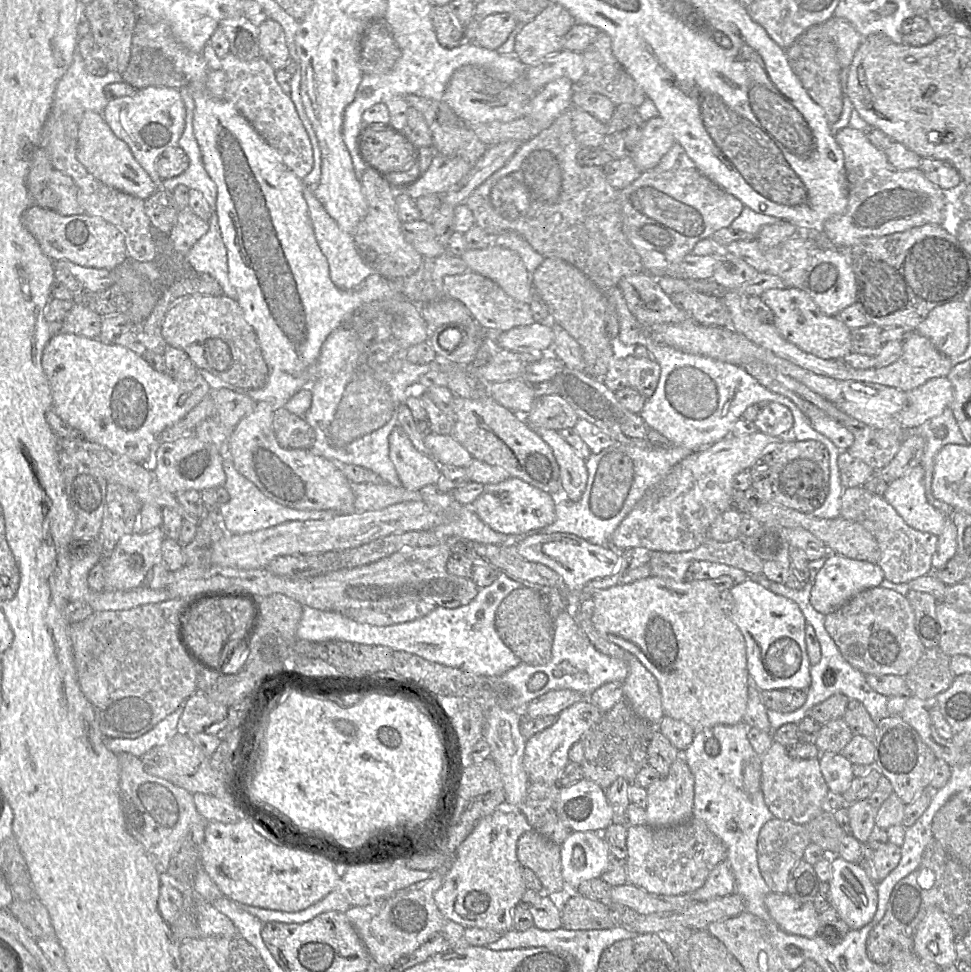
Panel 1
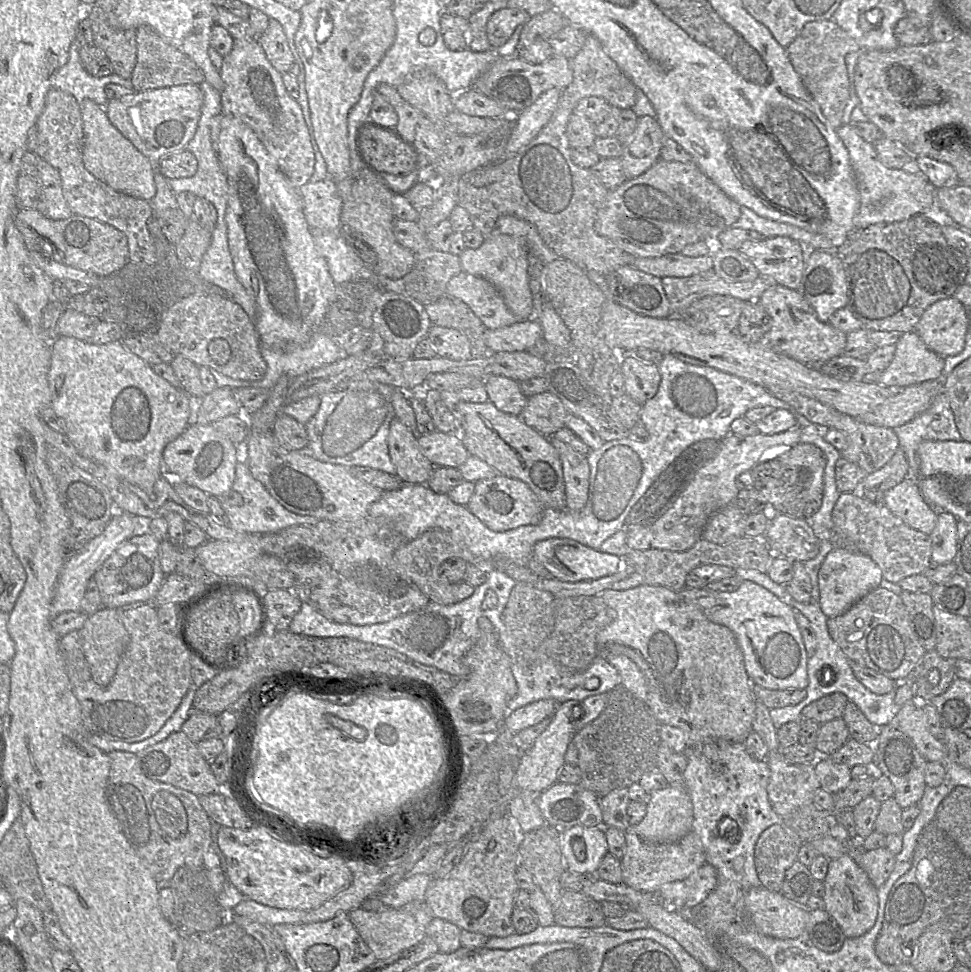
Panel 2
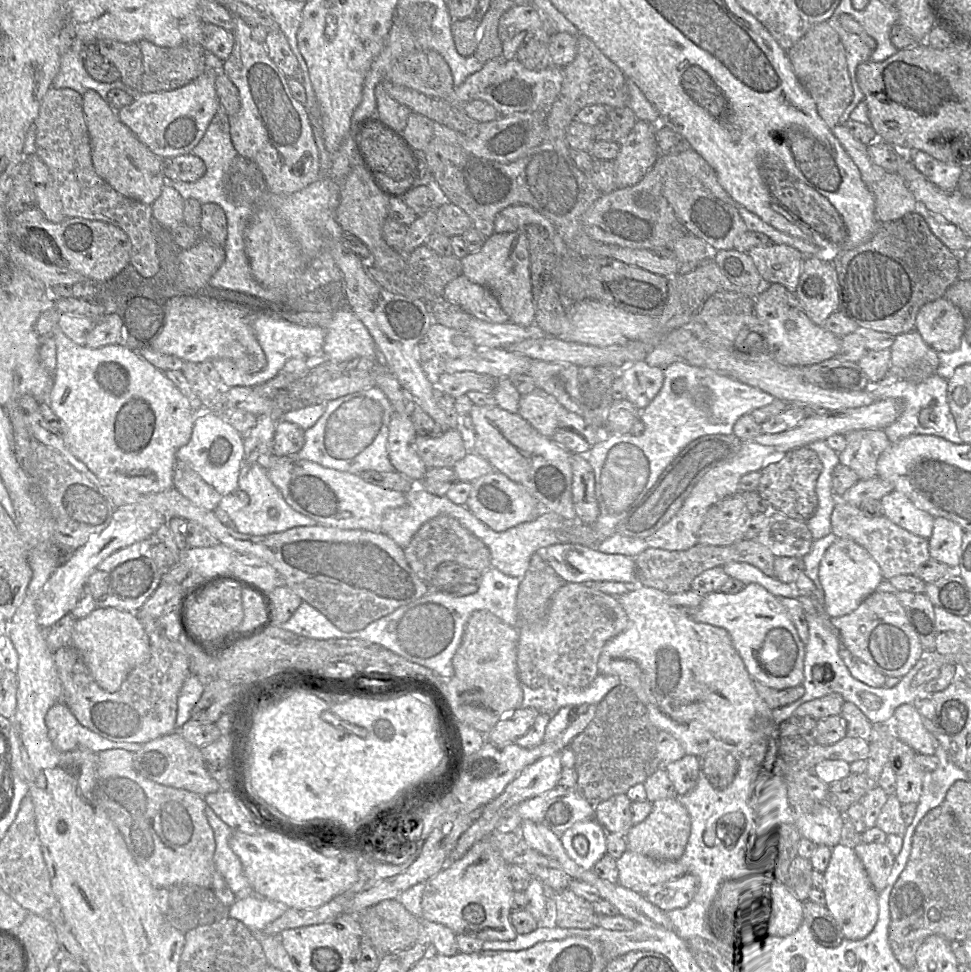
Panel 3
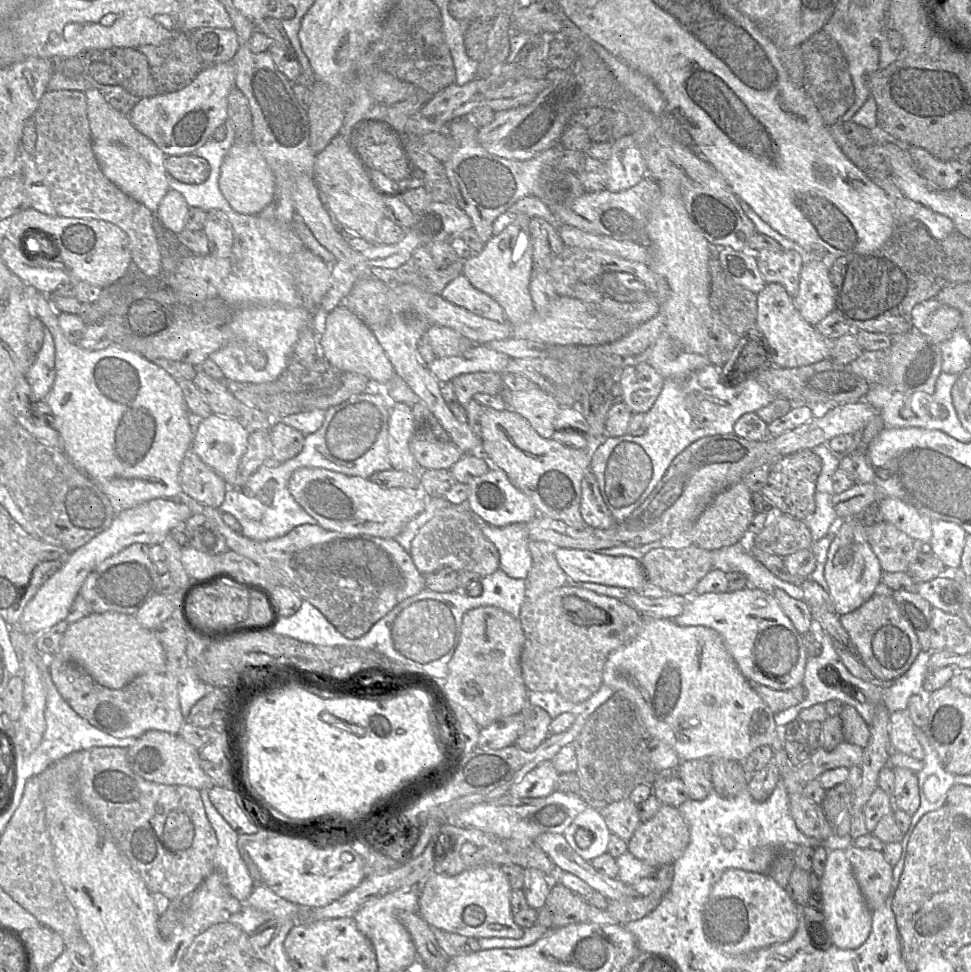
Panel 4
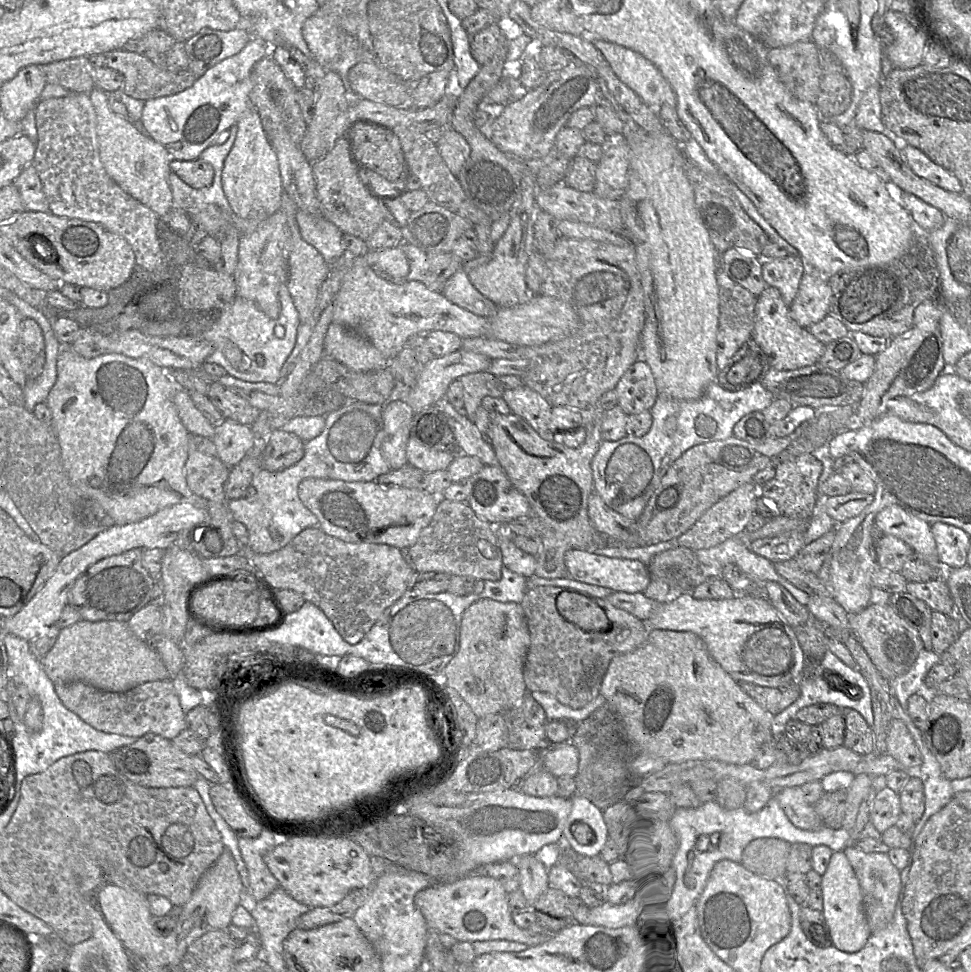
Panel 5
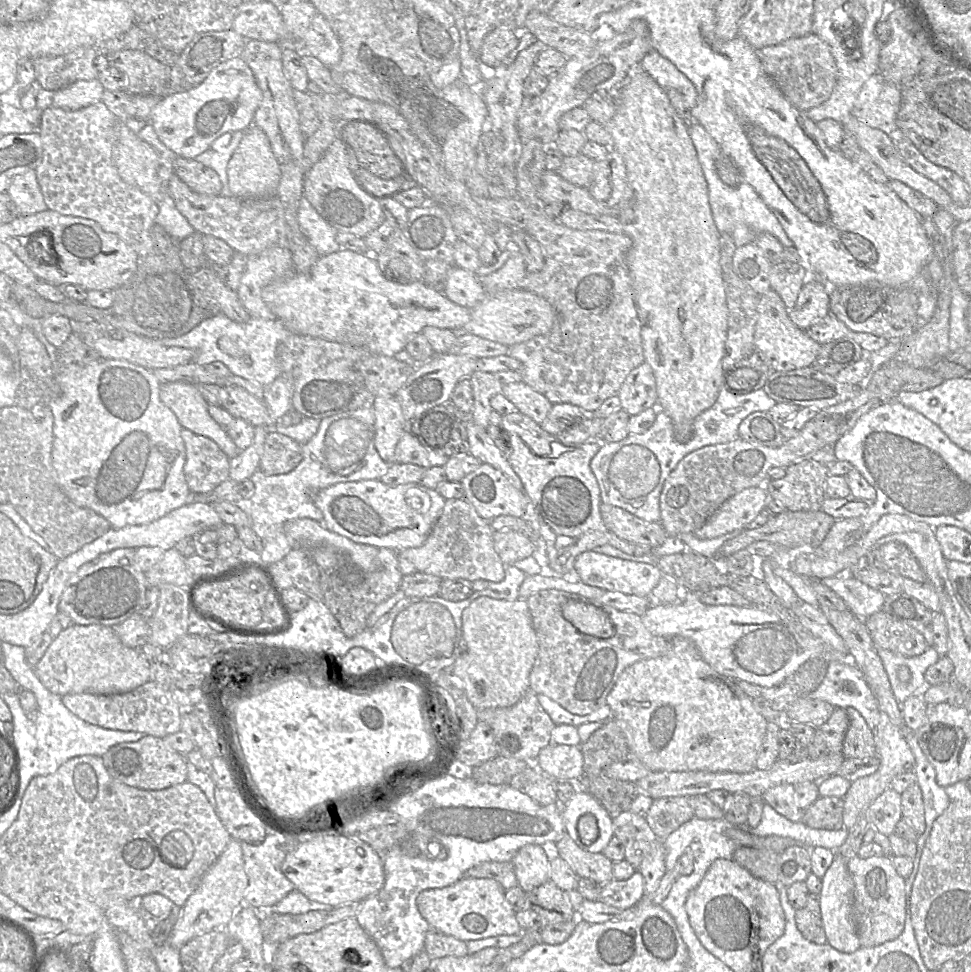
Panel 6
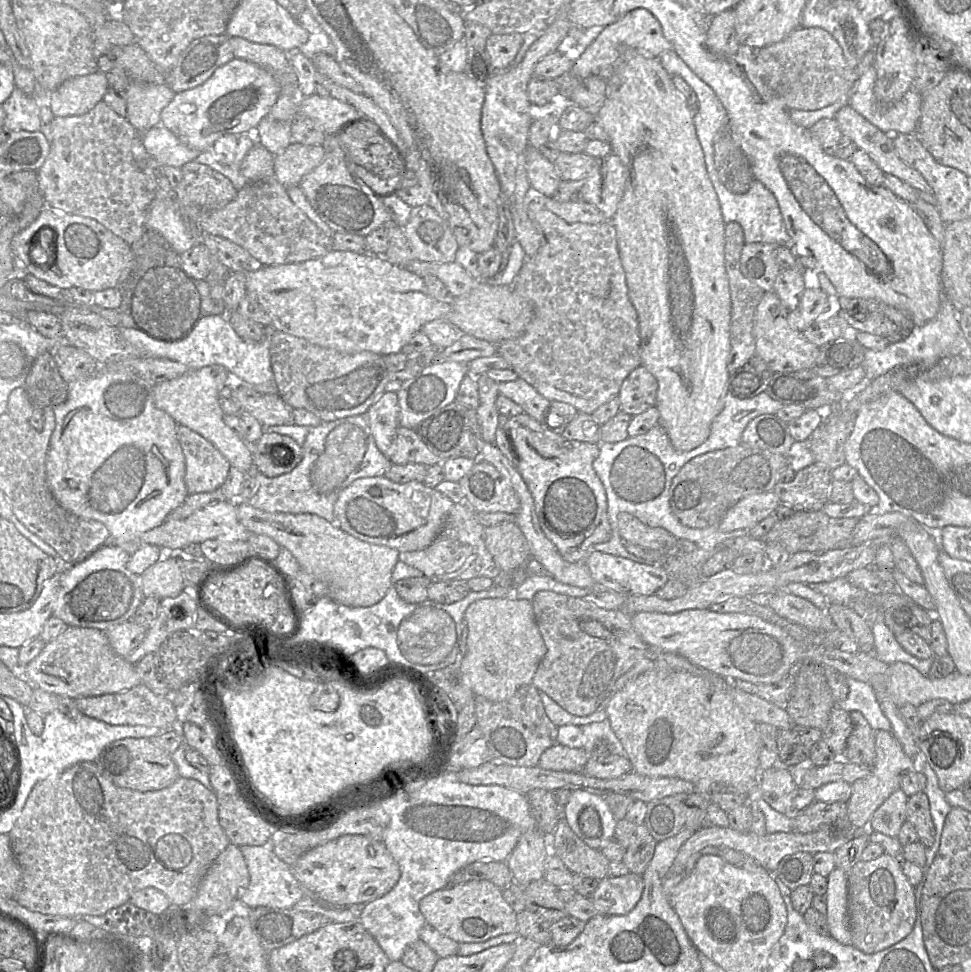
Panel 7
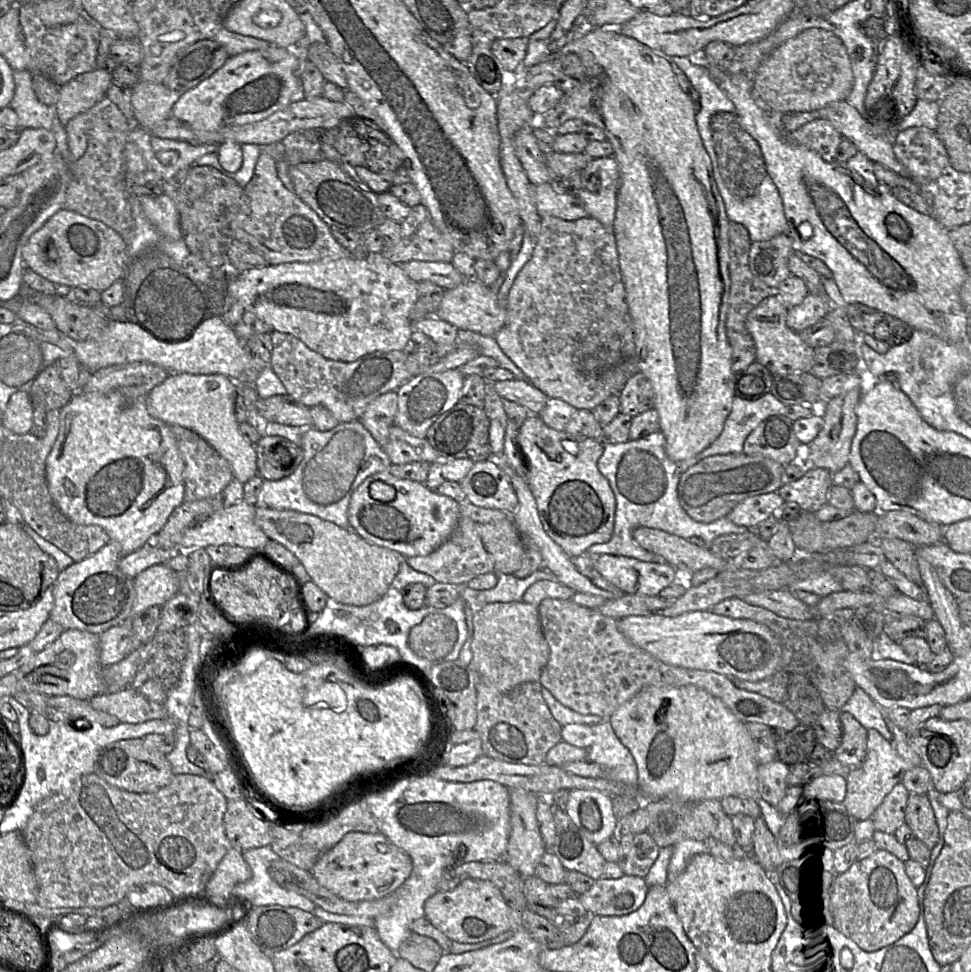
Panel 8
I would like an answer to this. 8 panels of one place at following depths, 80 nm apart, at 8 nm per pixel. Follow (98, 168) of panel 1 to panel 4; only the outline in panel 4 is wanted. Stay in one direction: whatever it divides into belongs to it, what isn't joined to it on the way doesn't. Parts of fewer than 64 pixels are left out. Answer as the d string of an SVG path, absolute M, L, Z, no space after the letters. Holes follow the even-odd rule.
M96 88L84 92L87 102L92 150L103 174L125 194L145 205L154 214L169 186L165 153L134 127L128 116L115 110Z

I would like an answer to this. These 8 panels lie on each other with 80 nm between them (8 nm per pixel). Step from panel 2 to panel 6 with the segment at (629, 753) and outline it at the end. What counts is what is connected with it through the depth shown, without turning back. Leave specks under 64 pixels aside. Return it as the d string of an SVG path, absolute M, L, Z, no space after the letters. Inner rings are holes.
M613 718L606 720L602 726L594 731L589 739L581 743L580 749L583 754L582 776L574 783L579 789L585 789L594 796L608 811L612 818L624 811L629 811L632 801L637 795L634 782L612 779L605 774L605 768L613 762L623 759L629 749L626 739L617 722Z

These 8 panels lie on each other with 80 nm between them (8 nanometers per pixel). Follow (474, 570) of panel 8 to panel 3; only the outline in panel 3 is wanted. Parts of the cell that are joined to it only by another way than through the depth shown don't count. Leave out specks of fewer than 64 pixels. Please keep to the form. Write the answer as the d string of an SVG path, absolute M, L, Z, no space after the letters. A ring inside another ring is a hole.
M438 515L424 523L404 549L404 555L414 573L429 585L430 589L434 572L443 562L455 562L464 568L481 572L491 567L491 553L485 543L448 515Z

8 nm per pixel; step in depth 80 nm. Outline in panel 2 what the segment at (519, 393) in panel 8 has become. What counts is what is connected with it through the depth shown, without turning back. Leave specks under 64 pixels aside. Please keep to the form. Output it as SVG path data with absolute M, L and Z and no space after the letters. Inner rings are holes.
M543 392L528 397L520 413L522 421L542 435L550 438L566 426L567 411L561 400L550 392Z

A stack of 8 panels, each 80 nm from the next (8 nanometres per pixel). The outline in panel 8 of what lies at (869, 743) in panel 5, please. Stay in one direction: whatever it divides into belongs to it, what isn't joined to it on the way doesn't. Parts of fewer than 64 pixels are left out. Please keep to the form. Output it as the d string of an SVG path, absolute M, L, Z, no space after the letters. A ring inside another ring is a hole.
M841 711L843 740L837 751L833 752L839 764L849 769L861 768L864 764L868 730L849 712Z

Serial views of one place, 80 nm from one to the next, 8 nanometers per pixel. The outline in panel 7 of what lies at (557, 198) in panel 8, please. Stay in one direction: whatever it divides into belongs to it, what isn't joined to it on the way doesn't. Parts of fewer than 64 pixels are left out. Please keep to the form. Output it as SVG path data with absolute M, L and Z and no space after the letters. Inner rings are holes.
M538 197L548 210L567 223L600 224L607 221L599 209L580 197L568 202L559 202L554 197Z

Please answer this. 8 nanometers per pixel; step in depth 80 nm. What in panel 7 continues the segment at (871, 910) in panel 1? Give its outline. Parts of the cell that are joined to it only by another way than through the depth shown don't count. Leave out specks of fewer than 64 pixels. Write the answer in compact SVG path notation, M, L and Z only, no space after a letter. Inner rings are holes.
M835 867L827 877L826 921L829 935L843 945L851 945L848 927L848 874Z

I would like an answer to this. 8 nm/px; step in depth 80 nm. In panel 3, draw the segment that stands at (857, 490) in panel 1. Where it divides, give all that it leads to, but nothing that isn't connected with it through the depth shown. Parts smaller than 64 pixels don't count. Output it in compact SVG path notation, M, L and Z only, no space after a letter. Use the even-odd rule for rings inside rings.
M836 497L831 515L832 532L838 538L850 539L862 546L878 563L883 578L889 580L898 575L914 575L918 568L930 558L929 540L917 536L892 522L885 515L869 517L860 507Z

